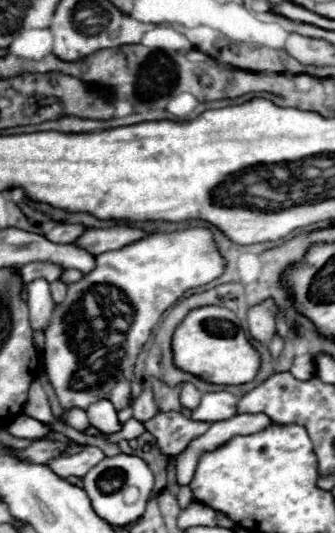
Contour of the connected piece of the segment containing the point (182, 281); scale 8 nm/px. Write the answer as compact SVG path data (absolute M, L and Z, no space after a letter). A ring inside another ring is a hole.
M188 227L172 233L152 233L148 239L140 239L140 243L130 243L128 247L98 255L96 261L96 271L90 271L78 283L68 285L66 299L54 307L50 325L46 327L46 373L62 407L88 409L88 403L106 397L116 409L124 409L130 401L130 379L134 375L136 357L150 337L152 327L188 289L218 279L226 269L226 259L208 227Z

